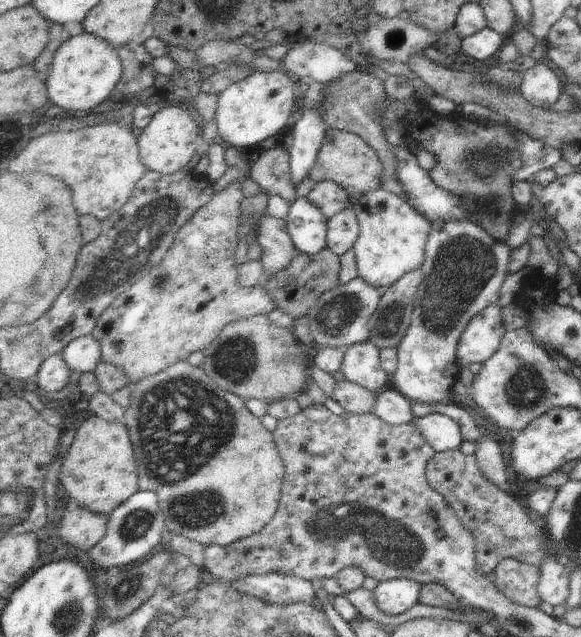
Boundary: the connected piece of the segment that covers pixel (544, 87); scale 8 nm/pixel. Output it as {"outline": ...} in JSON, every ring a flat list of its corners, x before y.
{"outline":[[541,61,523,72,518,89,531,105,550,111,565,87,560,73,547,61]]}

